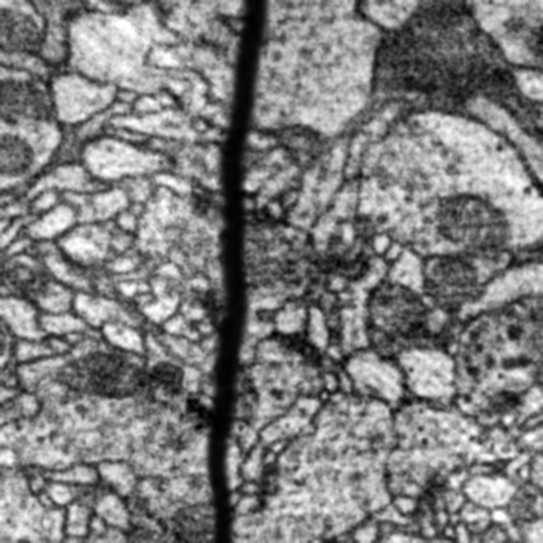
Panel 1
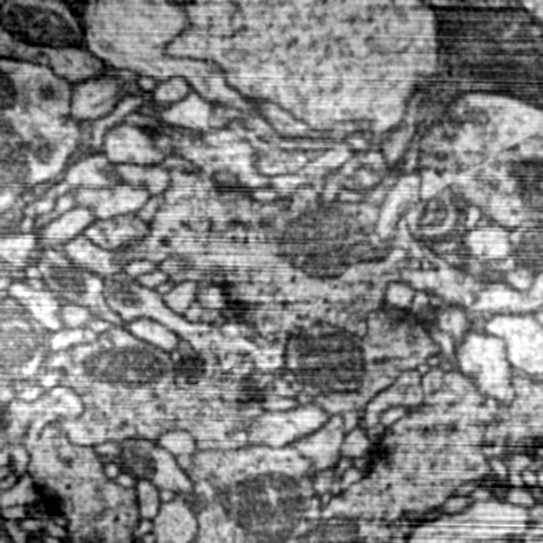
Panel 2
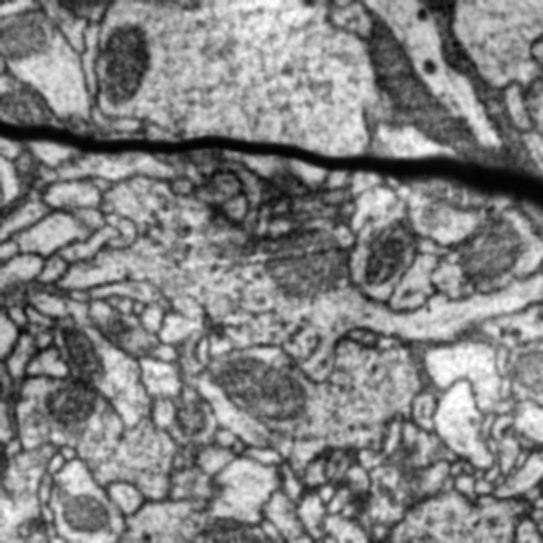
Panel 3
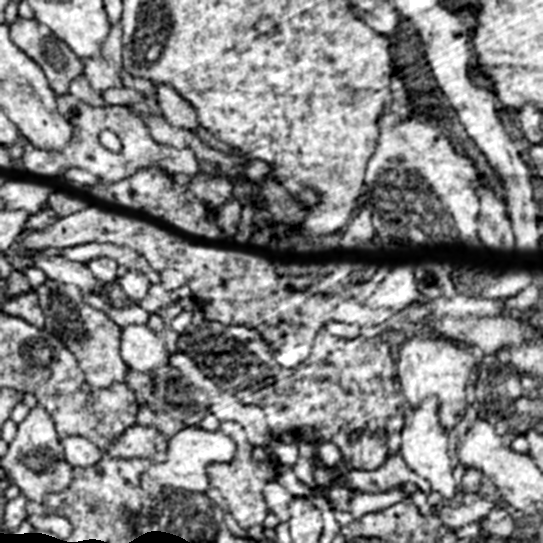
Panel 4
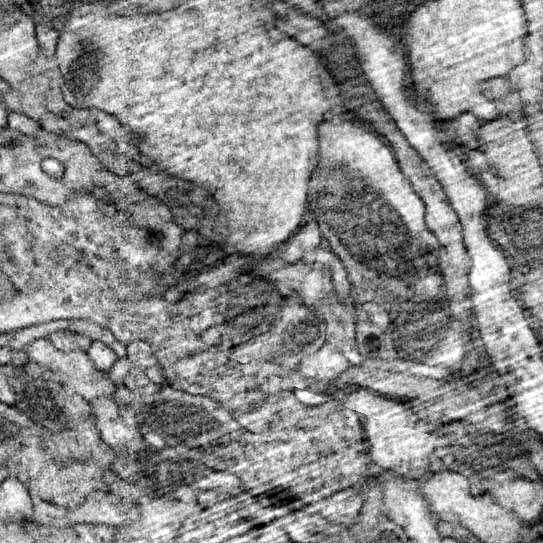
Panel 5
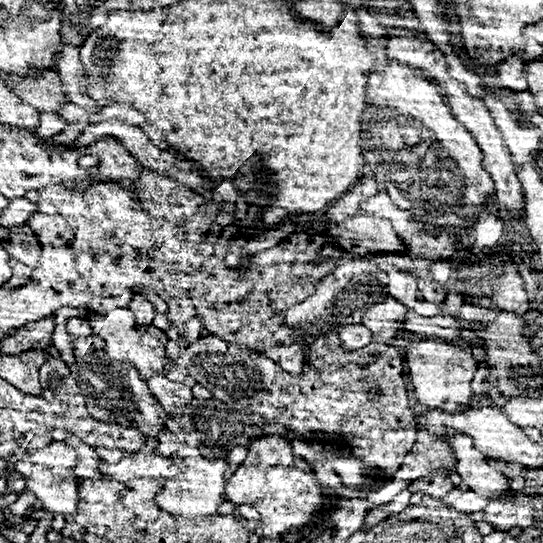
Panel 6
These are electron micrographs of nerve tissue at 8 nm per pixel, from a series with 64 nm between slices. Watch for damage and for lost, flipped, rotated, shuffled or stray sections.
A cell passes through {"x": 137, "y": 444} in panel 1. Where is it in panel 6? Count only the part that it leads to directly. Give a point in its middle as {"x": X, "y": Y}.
{"x": 22, "y": 429}

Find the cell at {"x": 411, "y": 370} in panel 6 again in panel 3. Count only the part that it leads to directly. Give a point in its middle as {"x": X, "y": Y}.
{"x": 478, "y": 362}

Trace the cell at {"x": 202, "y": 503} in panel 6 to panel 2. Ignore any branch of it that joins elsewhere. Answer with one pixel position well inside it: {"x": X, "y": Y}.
{"x": 323, "y": 447}

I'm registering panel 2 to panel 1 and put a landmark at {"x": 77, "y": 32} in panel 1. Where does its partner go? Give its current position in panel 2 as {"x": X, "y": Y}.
{"x": 102, "y": 24}

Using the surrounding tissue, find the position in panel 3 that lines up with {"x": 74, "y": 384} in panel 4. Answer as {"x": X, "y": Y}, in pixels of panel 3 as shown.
{"x": 104, "y": 431}

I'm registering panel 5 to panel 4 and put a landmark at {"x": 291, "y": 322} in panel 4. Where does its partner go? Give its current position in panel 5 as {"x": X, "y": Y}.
{"x": 259, "y": 391}

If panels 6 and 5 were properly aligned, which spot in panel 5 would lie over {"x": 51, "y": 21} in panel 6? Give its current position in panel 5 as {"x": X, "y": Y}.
{"x": 25, "y": 22}

